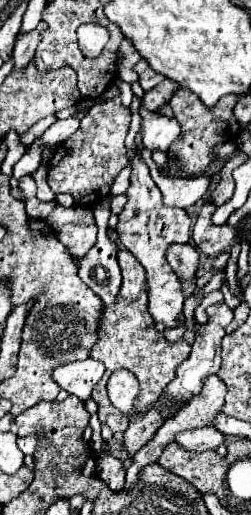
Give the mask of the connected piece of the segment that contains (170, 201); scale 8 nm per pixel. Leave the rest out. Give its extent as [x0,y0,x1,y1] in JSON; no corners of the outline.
[143,147,211,207]

